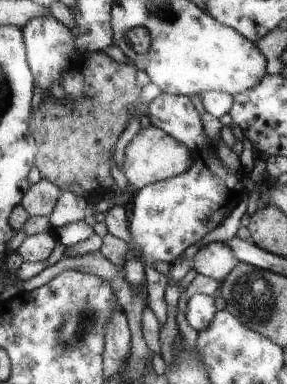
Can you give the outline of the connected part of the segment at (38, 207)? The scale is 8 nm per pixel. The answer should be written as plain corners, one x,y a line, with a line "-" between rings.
40,179
28,189
21,205
30,216
49,217
54,208
56,208
60,196
62,196
62,190
54,182

